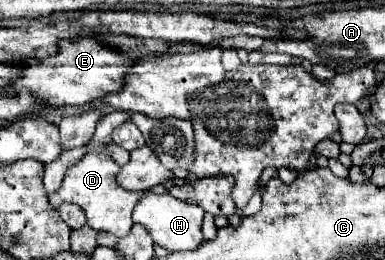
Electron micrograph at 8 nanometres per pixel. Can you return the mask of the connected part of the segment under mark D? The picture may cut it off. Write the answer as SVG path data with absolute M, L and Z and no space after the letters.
M114 111L114 113L106 115L98 123L96 135L92 137L92 141L86 145L88 147L88 155L82 161L78 161L74 167L70 167L66 171L66 177L62 181L62 187L56 193L50 195L50 205L54 209L58 209L62 203L76 203L76 205L80 205L86 211L88 225L94 231L110 231L116 237L126 237L130 233L134 205L142 199L142 193L144 193L144 191L138 191L138 193L126 191L126 189L122 189L116 183L116 175L118 175L118 169L120 167L106 153L106 145L112 141L110 139L112 129L116 129L118 125L122 125L124 121L128 121L130 117L132 115L128 111Z

